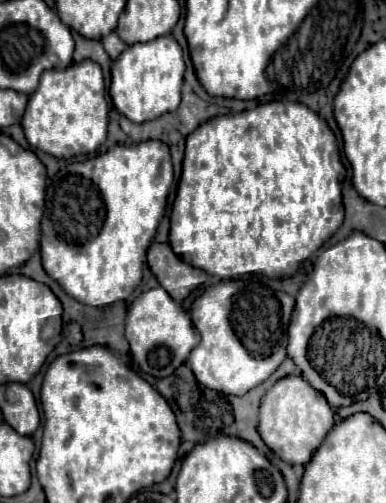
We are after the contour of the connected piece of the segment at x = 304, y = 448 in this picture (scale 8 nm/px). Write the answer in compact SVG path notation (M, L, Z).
M285 375L281 377L261 399L259 413L259 435L273 449L277 457L295 465L309 463L313 451L321 445L327 431L335 423L335 409L327 403L325 395L311 387L307 379L301 375Z

